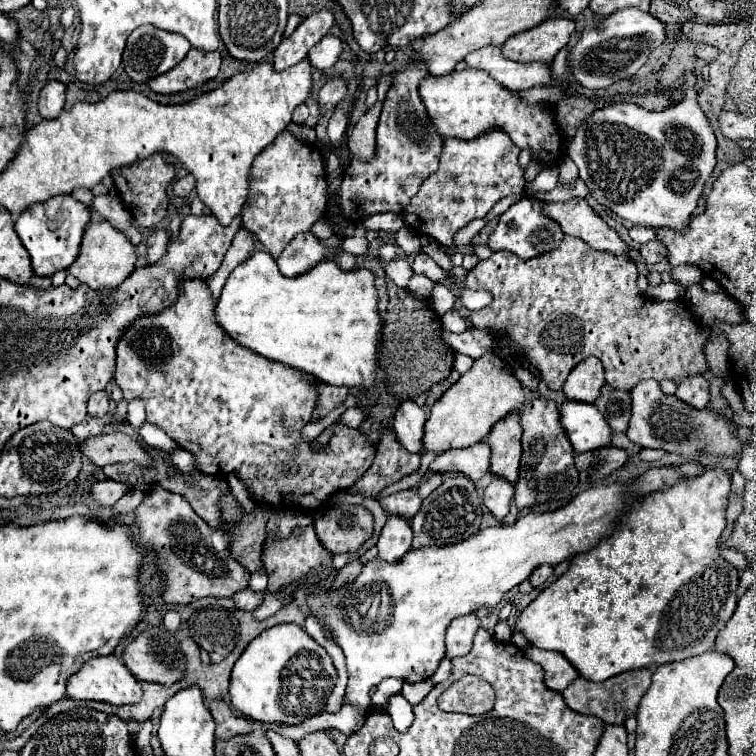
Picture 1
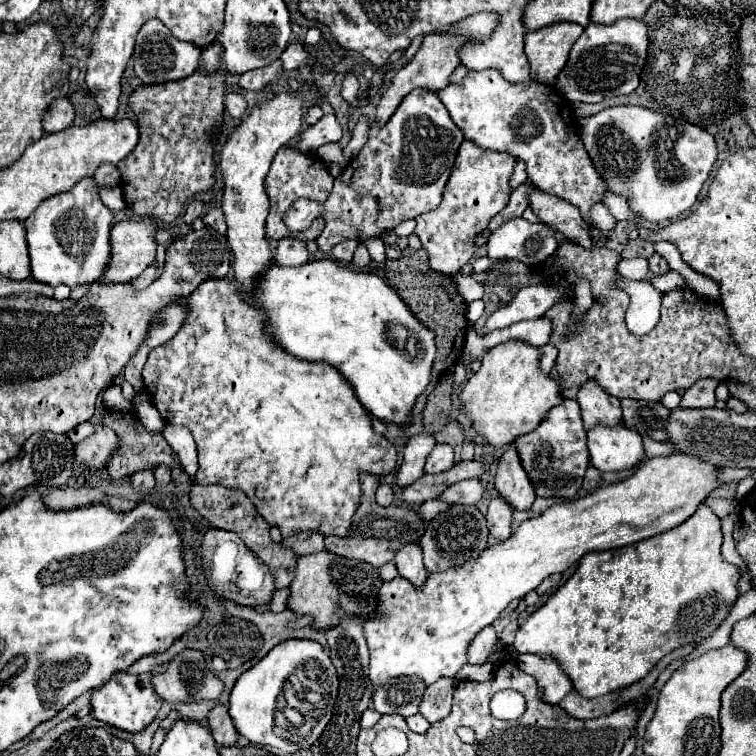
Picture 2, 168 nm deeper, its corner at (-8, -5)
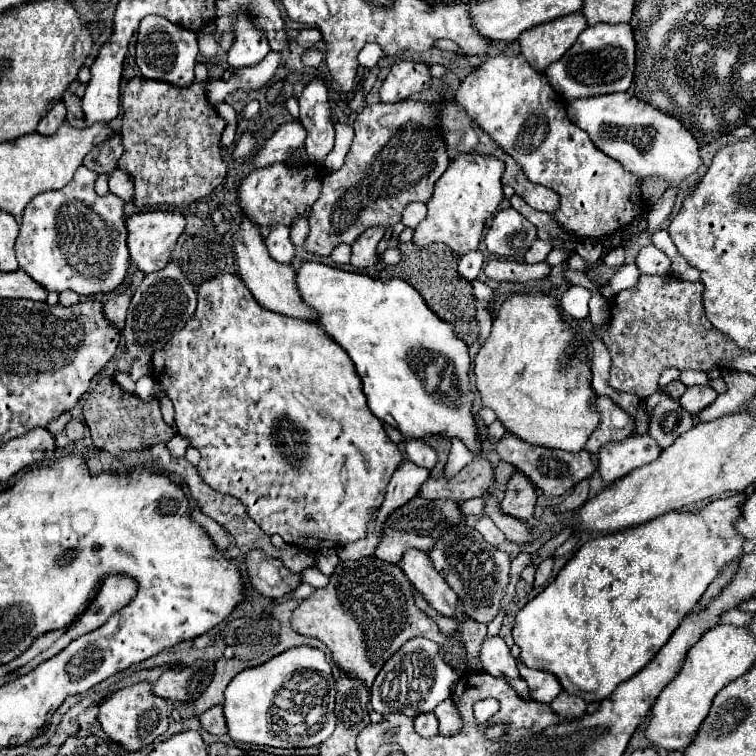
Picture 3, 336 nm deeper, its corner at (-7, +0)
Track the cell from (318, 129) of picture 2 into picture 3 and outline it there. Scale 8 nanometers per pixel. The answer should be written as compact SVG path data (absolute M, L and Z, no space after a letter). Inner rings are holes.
M292 121L292 123L280 125L272 133L272 137L268 137L254 153L254 157L252 157L254 167L260 169L266 165L290 161L294 149L304 145L304 139L306 139L306 129L302 127L302 123Z

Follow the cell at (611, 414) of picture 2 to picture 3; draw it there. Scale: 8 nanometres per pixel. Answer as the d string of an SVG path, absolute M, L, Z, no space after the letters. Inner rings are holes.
M598 397L596 409L600 411L600 427L590 435L586 443L588 453L598 453L598 449L610 441L624 441L634 433L634 419L630 413L620 409L612 399Z

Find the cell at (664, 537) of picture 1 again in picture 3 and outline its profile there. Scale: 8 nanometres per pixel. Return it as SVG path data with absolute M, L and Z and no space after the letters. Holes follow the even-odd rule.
M744 495L718 499L700 513L666 513L646 525L586 541L558 577L516 615L512 637L520 647L520 661L530 669L550 671L566 693L578 695L586 703L610 697L622 681L636 675L666 645L722 567L744 555L744 537L734 527L744 501Z

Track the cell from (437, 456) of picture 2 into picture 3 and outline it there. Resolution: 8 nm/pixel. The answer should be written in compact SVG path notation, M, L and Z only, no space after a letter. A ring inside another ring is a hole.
M406 439L406 459L420 467L432 469L436 465L436 451L422 439Z

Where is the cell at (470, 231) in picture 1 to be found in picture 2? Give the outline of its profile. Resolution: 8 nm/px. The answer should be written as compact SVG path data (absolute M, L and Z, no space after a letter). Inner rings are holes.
M523 182L519 188L515 188L513 194L511 194L509 204L501 210L501 214L493 216L493 220L489 222L489 230L495 230L495 228L499 228L503 222L507 222L507 220L511 220L511 218L515 218L515 216L521 216L523 210L527 208L527 198L529 198L531 188L535 188L533 182Z

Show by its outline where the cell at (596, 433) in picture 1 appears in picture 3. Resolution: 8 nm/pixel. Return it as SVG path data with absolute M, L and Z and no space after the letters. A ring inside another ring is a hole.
M630 435L622 443L608 443L598 453L598 471L602 479L612 485L626 477L640 465L652 463L660 455L660 447L650 435Z

